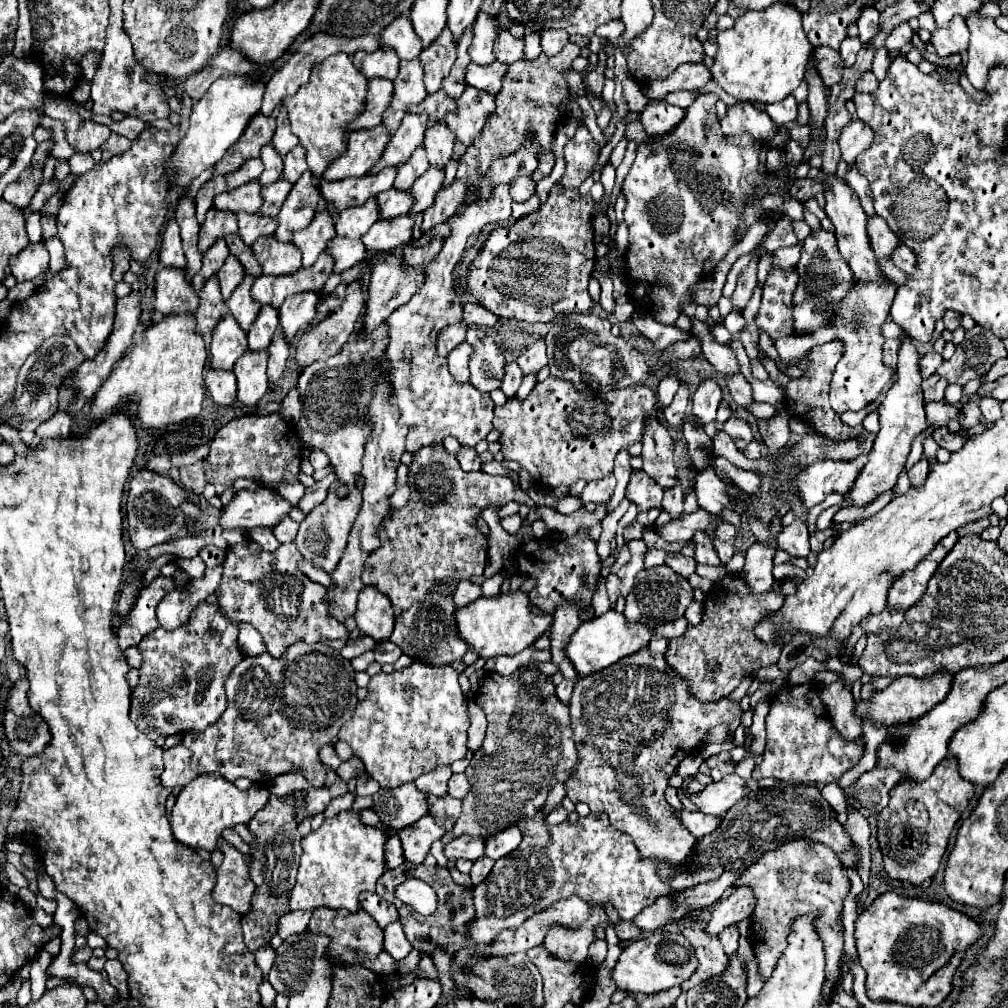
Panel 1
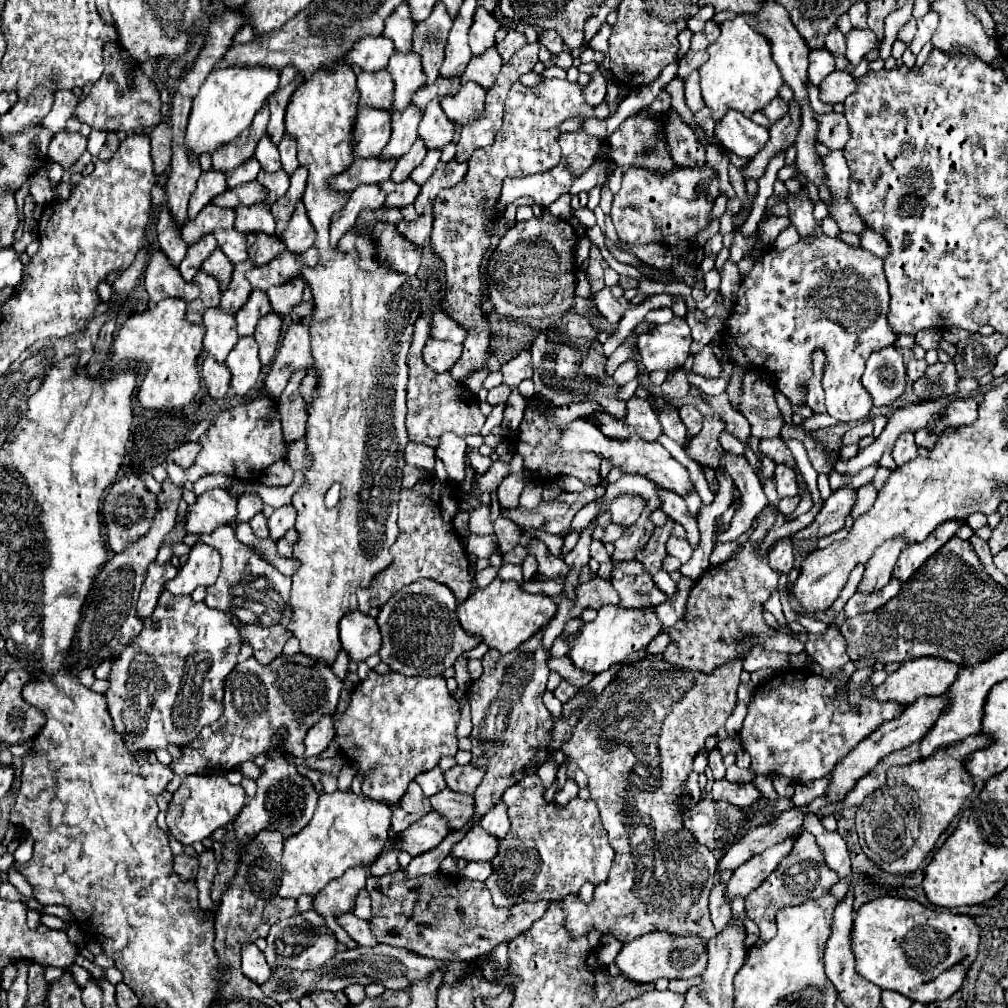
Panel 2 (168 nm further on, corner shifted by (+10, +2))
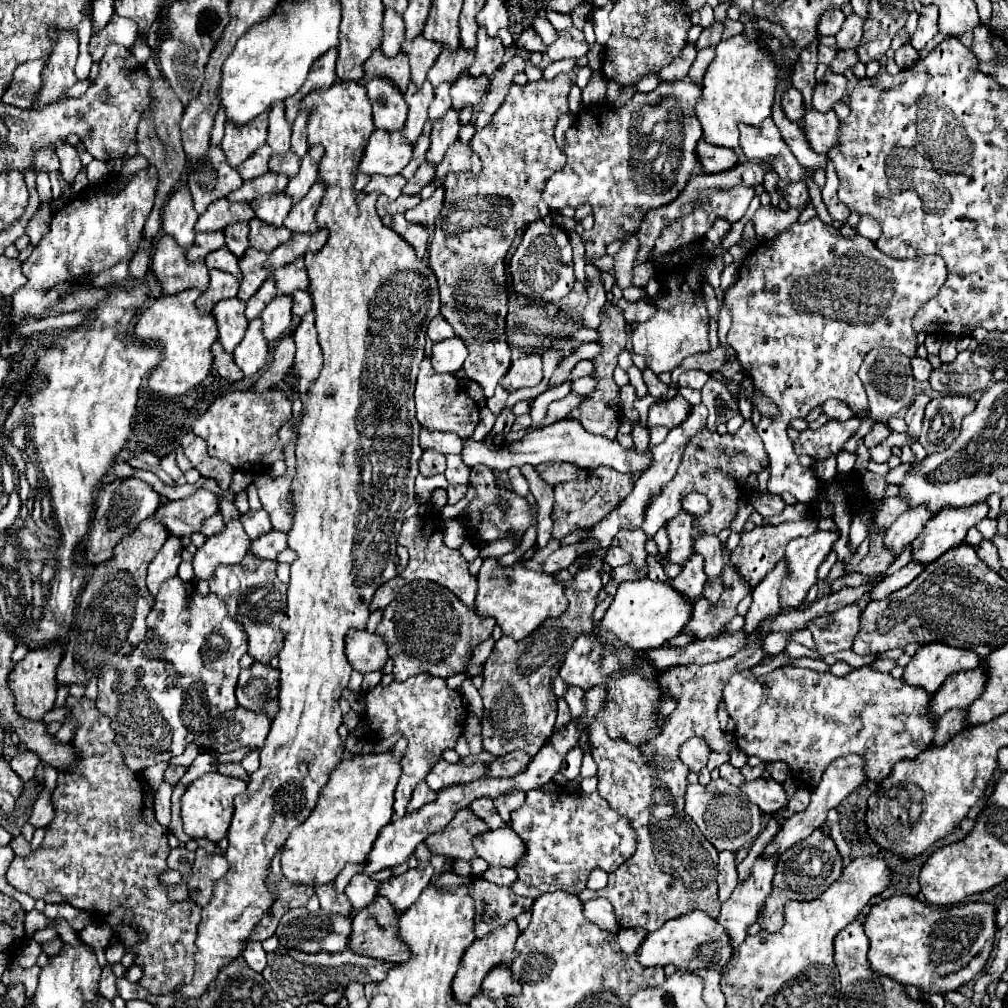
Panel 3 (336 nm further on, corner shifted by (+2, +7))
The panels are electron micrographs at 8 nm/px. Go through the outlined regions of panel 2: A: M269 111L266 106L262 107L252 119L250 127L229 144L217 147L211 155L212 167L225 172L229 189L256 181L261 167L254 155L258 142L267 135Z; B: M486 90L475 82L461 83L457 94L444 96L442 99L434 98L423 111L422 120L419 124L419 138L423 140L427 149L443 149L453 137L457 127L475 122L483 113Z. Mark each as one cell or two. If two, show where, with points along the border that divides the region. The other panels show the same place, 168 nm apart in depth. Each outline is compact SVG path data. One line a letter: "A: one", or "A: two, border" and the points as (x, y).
A: two, border (253, 156), (239, 165), (225, 173)
B: two, border (441, 99), (440, 106), (456, 127)

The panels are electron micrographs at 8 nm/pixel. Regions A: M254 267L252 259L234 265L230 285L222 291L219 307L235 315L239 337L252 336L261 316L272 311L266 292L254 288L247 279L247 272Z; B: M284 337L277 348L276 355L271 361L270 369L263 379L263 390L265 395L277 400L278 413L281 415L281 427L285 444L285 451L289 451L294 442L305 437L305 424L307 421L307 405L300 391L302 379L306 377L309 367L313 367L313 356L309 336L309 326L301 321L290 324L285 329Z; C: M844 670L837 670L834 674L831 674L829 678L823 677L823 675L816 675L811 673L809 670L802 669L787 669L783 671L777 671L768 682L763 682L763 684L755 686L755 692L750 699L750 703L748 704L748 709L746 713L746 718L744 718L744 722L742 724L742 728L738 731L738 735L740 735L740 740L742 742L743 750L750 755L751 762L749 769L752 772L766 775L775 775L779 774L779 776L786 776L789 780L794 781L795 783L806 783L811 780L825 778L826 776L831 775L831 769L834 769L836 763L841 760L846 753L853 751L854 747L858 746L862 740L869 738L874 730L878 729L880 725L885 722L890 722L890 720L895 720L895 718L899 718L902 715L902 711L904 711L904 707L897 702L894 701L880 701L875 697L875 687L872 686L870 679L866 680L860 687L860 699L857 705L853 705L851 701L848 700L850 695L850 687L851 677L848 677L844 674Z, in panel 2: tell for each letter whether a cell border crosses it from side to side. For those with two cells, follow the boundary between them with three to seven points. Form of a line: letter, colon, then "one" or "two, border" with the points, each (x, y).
A: two, border (254, 288), (245, 301), (235, 314)
B: two, border (308, 368), (297, 369), (289, 377), (278, 399)
C: one

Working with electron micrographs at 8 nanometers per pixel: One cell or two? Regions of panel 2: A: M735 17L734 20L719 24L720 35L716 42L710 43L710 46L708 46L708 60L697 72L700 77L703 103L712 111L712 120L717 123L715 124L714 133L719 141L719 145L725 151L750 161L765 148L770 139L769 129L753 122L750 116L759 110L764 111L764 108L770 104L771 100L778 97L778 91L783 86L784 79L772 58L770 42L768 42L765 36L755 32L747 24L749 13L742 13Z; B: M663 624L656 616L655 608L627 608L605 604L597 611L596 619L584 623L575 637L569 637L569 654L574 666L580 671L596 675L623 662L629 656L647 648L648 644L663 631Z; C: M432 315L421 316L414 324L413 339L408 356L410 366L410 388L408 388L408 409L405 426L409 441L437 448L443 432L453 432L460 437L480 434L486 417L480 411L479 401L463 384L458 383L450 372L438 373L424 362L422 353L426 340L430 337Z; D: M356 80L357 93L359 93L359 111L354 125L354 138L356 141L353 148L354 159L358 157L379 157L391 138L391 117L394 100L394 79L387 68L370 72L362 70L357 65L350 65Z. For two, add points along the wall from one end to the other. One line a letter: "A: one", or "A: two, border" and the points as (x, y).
A: two, border (750, 118), (731, 108), (716, 122)
B: one
C: one
D: two, border (359, 109), (368, 106), (390, 111)

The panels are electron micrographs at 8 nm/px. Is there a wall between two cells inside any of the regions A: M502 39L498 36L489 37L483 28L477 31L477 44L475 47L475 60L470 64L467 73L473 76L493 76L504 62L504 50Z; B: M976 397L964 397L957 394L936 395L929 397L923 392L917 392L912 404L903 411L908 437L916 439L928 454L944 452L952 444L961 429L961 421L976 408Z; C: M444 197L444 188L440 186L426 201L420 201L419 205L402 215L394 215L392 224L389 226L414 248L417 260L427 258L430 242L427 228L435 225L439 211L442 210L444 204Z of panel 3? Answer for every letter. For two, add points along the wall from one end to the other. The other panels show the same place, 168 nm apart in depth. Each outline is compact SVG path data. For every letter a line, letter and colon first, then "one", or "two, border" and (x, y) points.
A: one
B: two, border (931, 399), (925, 405), (917, 440)
C: two, border (404, 214), (403, 216), (410, 222), (420, 223), (427, 227)

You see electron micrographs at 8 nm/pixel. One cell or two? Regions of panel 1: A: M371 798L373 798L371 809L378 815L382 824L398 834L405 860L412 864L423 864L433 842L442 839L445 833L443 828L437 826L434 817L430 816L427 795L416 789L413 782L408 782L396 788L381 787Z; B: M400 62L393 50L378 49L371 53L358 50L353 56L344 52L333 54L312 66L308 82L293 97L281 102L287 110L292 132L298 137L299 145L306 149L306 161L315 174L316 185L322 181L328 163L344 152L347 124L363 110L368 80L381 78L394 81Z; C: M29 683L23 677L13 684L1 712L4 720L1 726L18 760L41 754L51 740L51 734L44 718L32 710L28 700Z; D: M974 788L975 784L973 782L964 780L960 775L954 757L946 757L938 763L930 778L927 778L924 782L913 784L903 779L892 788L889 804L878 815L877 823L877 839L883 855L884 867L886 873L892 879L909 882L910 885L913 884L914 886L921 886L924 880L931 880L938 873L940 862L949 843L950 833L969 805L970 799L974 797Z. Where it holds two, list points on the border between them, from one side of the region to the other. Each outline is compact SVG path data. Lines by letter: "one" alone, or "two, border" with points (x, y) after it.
A: two, border (429, 813), (425, 813), (409, 825), (394, 830)
B: two, border (351, 56), (351, 61), (367, 80)
C: one
D: one

